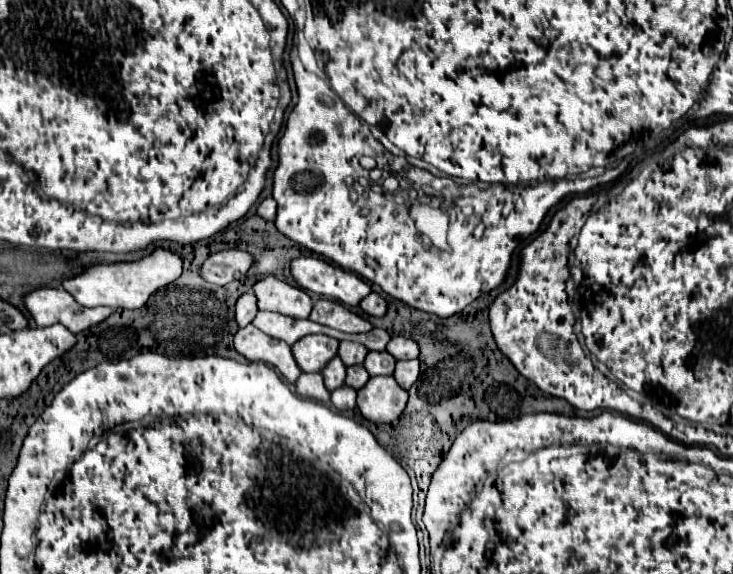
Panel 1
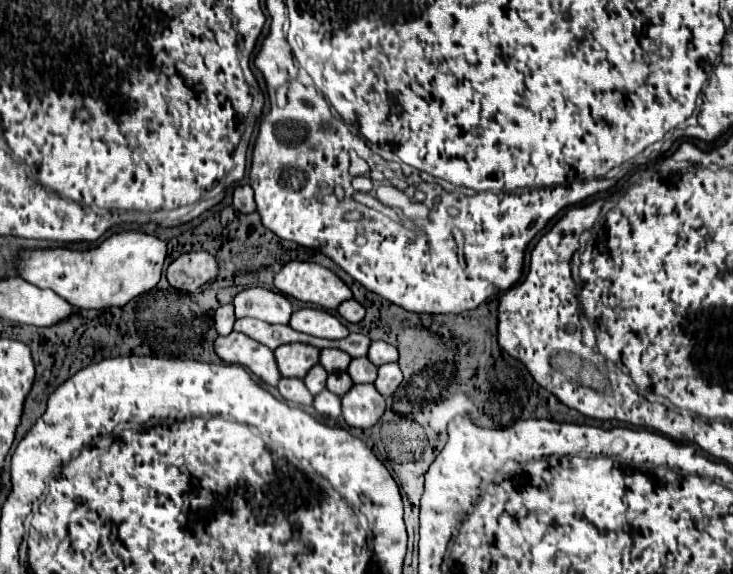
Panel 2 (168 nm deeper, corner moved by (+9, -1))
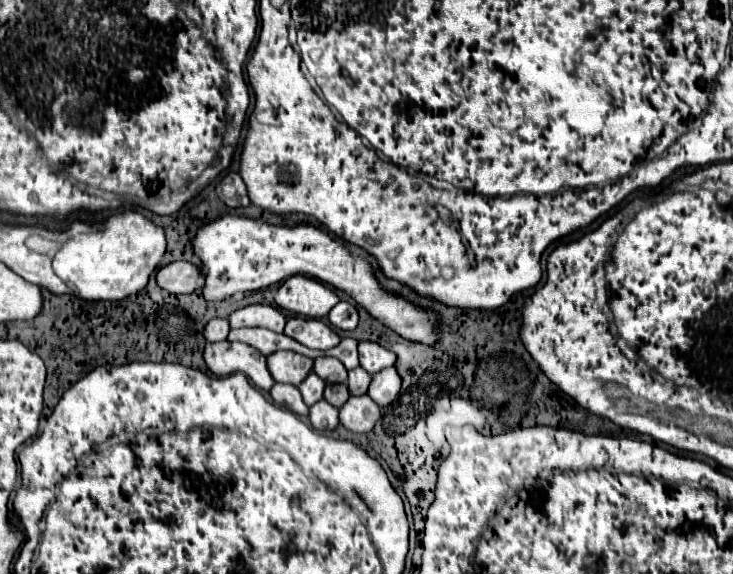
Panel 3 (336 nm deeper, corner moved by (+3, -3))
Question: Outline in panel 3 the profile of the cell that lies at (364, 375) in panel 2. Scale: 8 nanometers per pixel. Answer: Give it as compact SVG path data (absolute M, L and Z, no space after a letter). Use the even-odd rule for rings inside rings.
M362 368L350 370L348 372L348 392L350 392L350 396L366 394L366 390L370 386L370 380L372 380L372 376L368 372L364 372Z

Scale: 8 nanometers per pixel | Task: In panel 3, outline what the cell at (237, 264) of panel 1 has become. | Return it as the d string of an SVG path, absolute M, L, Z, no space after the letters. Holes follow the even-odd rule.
M170 262L156 272L156 284L170 294L190 294L202 280L202 272L190 262Z

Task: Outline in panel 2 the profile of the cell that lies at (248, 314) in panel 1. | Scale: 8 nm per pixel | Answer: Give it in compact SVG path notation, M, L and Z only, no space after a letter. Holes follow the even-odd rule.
M224 304L216 310L214 314L214 322L216 322L216 330L220 336L228 336L232 330L234 330L234 322L236 322L236 316L234 316L234 306L232 304Z

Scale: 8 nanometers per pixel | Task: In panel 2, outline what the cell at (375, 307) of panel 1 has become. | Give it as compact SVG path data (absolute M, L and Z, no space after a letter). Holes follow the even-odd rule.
M346 300L346 302L342 302L342 304L338 306L338 314L340 314L344 320L348 320L348 322L360 322L360 320L366 316L366 310L364 310L364 306L362 306L360 302L356 302L356 300Z

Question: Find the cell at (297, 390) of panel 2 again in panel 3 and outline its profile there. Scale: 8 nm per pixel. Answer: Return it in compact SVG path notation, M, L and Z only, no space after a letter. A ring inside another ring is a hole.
M274 384L270 388L270 396L276 404L292 410L296 416L300 416L300 418L308 416L308 406L304 404L296 386L292 386L292 384Z

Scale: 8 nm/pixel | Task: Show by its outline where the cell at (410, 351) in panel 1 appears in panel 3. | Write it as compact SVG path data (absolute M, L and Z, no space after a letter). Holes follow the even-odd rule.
M358 342L358 346L360 346L360 366L368 374L376 374L384 368L390 368L396 362L396 356L376 342Z

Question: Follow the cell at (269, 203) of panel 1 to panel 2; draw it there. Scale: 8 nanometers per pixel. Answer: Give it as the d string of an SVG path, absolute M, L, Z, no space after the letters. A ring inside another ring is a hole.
M246 184L246 186L236 186L236 188L234 188L232 202L234 202L234 208L236 208L238 212L244 212L244 214L256 212L254 192L252 192L252 188L250 188L248 184Z

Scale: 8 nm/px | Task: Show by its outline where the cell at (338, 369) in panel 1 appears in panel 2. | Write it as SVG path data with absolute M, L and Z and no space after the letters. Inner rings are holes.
M316 364L304 378L304 384L308 386L308 390L316 396L318 392L322 392L326 388L326 378L328 378L328 372L322 368L322 364Z

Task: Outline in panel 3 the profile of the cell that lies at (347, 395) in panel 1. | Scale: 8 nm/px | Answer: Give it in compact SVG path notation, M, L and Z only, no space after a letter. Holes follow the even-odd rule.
M326 400L310 406L310 424L314 430L334 430L338 426L338 408L330 406Z

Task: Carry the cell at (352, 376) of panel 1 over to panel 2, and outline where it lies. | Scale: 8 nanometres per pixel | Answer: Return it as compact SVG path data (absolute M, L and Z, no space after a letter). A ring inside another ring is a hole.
M338 372L338 374L330 374L328 376L328 390L334 392L336 396L344 396L350 388L354 386L354 382L350 380L348 372Z

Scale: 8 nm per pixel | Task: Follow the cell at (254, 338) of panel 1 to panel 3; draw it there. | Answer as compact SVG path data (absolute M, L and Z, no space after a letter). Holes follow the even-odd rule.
M216 342L204 346L206 368L216 376L228 376L234 372L246 374L258 390L268 392L274 384L266 368L266 356L244 342Z

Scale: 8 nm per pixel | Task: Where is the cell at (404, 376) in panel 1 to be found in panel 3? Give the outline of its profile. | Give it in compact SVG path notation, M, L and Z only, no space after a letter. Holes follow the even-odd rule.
M386 368L378 374L372 376L372 382L368 386L368 396L378 404L378 406L388 406L390 402L394 402L394 398L400 392L400 376L394 368Z

